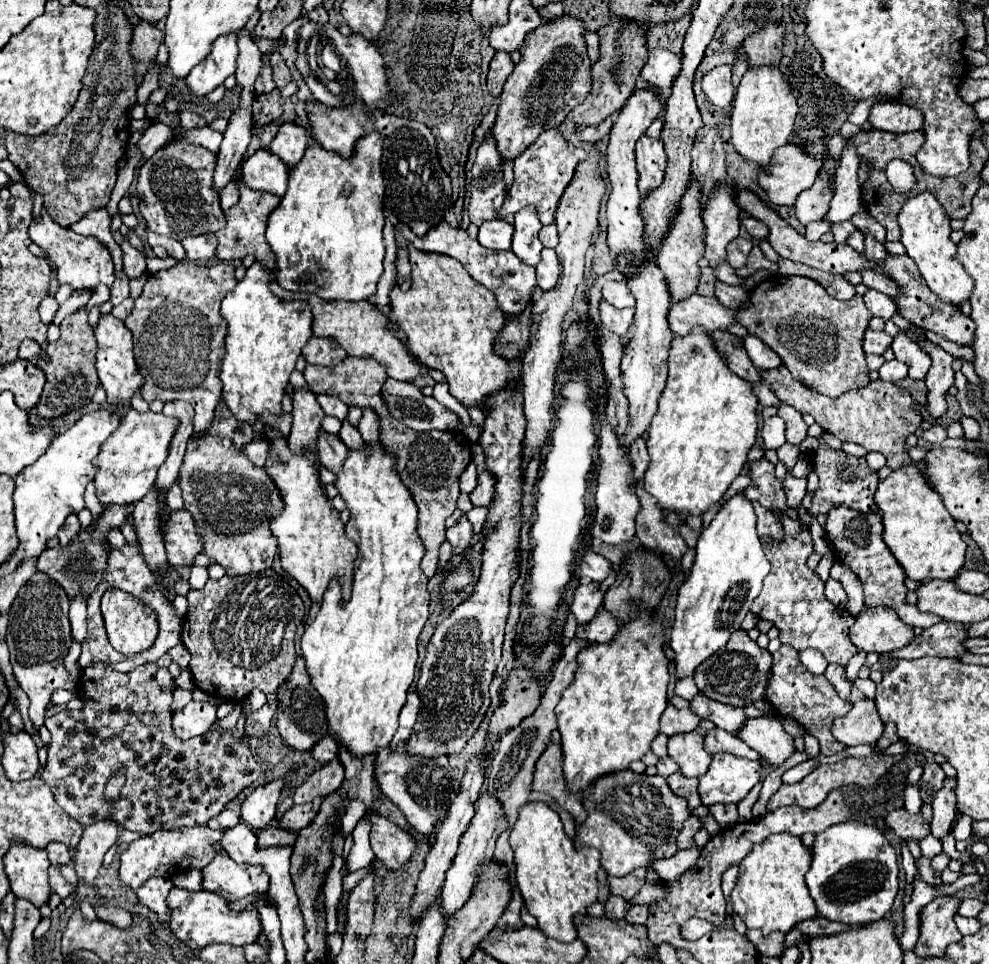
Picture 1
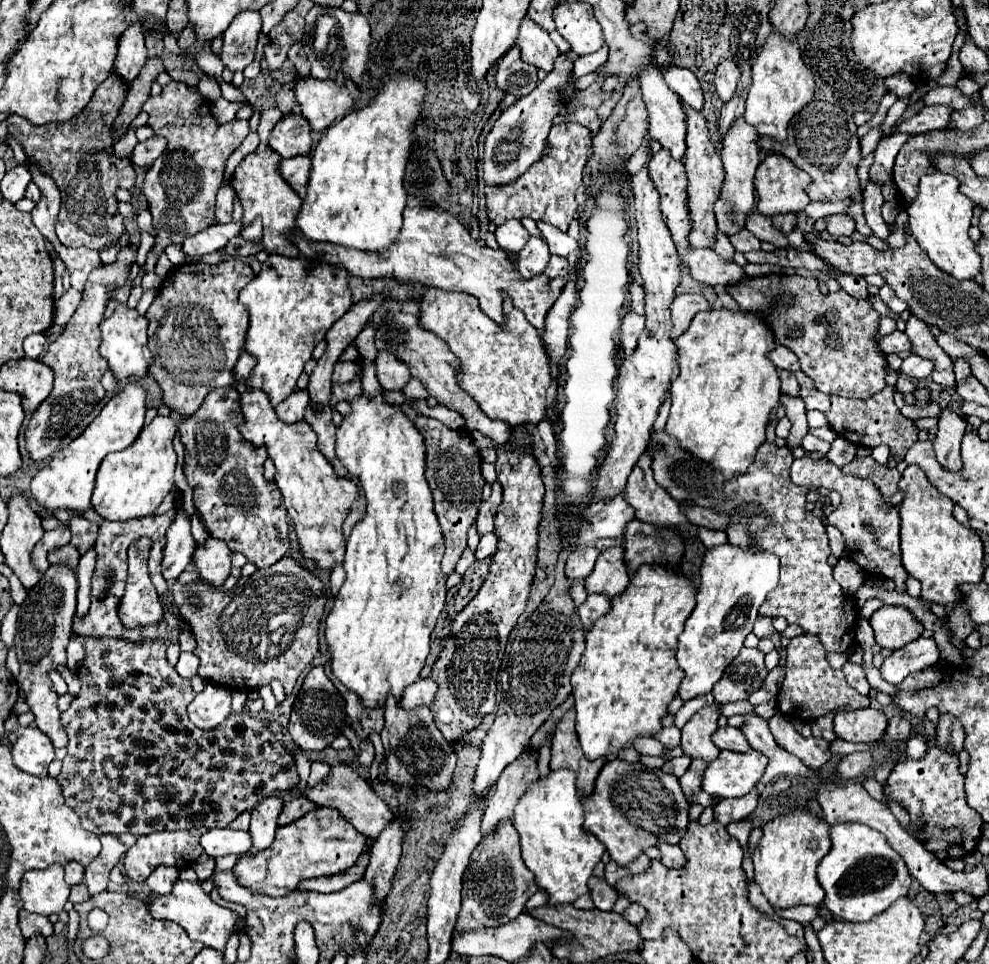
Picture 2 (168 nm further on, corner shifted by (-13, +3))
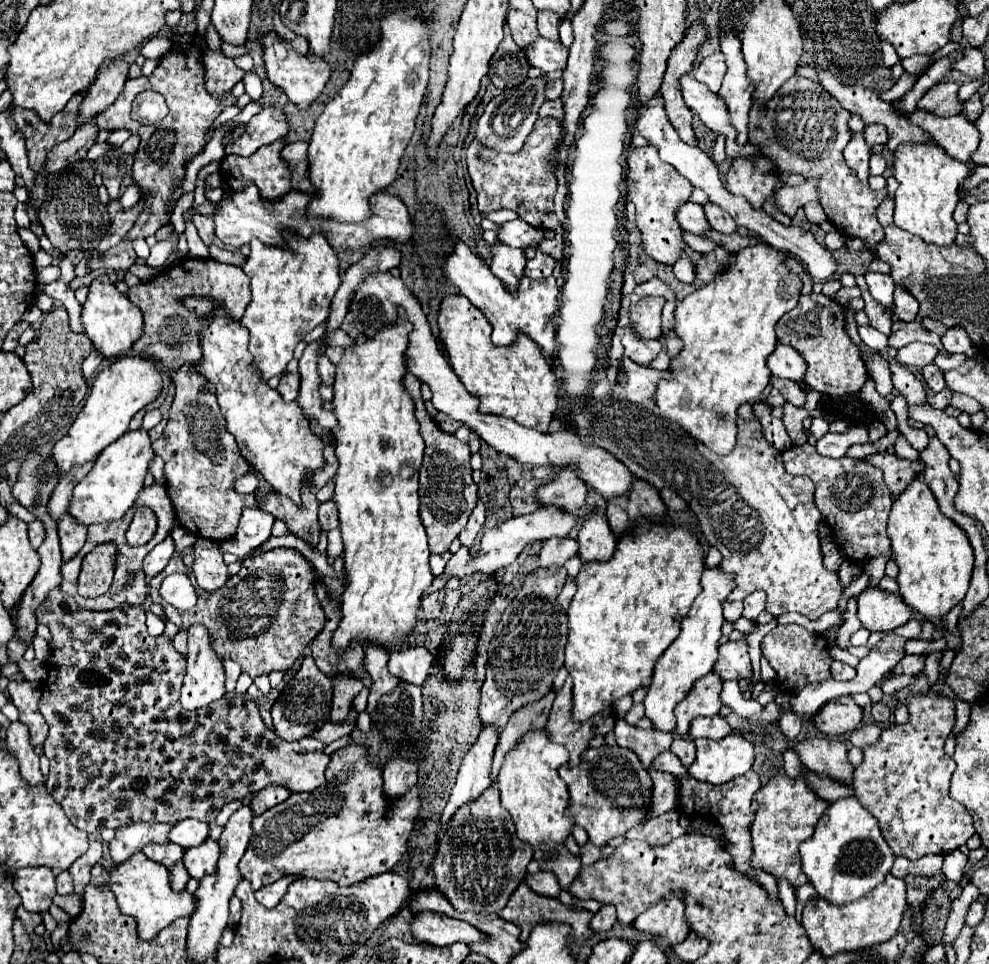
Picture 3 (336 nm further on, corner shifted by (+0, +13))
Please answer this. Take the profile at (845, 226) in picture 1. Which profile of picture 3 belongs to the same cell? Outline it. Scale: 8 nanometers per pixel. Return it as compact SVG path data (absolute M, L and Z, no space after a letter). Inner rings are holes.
M810 201L810 203L806 203L804 213L806 213L806 219L808 219L810 223L814 223L814 225L820 225L822 221L828 219L826 213L824 213L824 209L822 209L822 205L820 205L818 201Z

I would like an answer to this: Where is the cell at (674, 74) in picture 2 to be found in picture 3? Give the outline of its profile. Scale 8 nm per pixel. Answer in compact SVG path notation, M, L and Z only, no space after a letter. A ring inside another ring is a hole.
M684 75L680 87L682 87L682 97L684 97L686 105L704 121L704 125L708 129L712 129L714 133L726 135L726 153L732 159L748 157L748 155L758 153L758 147L754 147L754 145L738 145L734 141L736 131L730 125L726 103L716 93L710 93L708 87L698 83L692 75Z

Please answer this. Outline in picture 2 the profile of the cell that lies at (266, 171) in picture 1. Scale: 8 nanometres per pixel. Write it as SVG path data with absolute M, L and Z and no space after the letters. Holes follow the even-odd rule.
M297 155L293 159L283 159L281 161L281 173L285 181L297 191L301 199L307 195L307 181L311 173L311 157L309 155Z

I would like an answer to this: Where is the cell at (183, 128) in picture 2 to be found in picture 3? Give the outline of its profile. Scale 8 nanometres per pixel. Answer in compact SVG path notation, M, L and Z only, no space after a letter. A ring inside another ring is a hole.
M184 43L172 47L158 63L156 71L150 77L138 77L138 79L128 79L124 85L124 91L120 97L104 111L98 115L98 127L100 129L130 129L132 133L140 135L140 149L134 155L134 185L140 187L140 199L146 199L146 207L142 207L142 213L138 215L134 227L126 235L122 243L116 247L110 247L104 255L76 265L76 277L84 277L88 271L104 267L112 269L116 273L128 271L130 265L136 263L136 253L132 249L132 241L136 237L146 239L148 235L154 235L162 225L170 223L170 213L168 213L168 201L174 195L176 189L182 187L182 181L186 177L186 165L202 153L206 145L206 133L214 125L216 117L220 115L222 107L220 103L206 91L204 87L204 63L202 63L202 51L194 43ZM146 89L158 91L164 95L166 105L168 105L168 117L164 117L158 125L142 125L134 119L130 119L130 105L134 97Z

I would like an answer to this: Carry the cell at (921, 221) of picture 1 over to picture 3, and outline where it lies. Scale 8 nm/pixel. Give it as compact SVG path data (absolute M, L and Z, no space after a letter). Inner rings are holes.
M902 145L894 151L894 177L900 181L896 189L894 223L936 247L948 247L956 241L956 221L952 219L954 207L960 201L958 187L968 175L970 167L946 155L936 145Z

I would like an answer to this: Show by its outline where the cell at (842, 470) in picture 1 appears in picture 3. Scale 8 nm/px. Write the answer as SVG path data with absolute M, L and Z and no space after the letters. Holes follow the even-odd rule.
M874 453L874 455L868 455L864 459L866 459L866 463L882 469L886 487L894 497L900 495L906 489L906 485L912 481L912 477L918 471L920 473L924 471L924 465L920 461L918 463L908 463L908 461L898 459L896 455L890 455L890 453Z

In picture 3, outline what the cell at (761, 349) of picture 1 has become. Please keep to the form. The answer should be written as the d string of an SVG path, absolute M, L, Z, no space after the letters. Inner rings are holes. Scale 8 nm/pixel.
M776 345L776 349L768 357L768 367L772 375L782 377L782 379L792 379L796 383L802 381L804 371L806 371L806 363L800 357L800 353L786 345Z

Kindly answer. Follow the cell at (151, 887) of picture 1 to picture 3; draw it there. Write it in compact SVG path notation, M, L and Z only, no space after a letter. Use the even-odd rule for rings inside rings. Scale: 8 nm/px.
M164 843L164 845L146 845L142 849L142 853L156 861L156 863L162 863L174 877L174 881L180 881L180 885L190 879L184 863L182 863L182 855L184 855L184 849L178 847L176 843Z

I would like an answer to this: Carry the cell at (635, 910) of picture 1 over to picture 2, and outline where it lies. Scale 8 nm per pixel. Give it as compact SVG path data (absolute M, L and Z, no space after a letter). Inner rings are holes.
M629 905L625 911L623 911L623 919L631 925L639 925L639 921L643 921L643 907L641 905Z

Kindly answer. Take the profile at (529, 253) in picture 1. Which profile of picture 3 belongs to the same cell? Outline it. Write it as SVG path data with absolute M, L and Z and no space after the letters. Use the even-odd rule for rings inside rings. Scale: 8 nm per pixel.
M496 241L492 245L492 273L510 289L514 291L514 287L518 285L518 279L524 275L524 267L526 267L526 255L524 249L512 249L500 241Z

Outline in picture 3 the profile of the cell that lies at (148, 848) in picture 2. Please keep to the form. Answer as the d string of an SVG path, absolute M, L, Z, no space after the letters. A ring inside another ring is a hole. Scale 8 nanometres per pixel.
M132 823L126 827L118 827L114 839L110 841L110 855L114 865L124 863L134 853L142 851L148 843L170 843L168 823Z

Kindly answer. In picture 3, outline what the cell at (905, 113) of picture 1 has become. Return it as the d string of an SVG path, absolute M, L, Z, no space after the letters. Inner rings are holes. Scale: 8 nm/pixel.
M944 81L936 87L932 87L920 101L918 101L918 109L924 111L932 111L938 117L950 117L950 115L958 115L962 105L956 99L958 93L958 83L954 81Z

